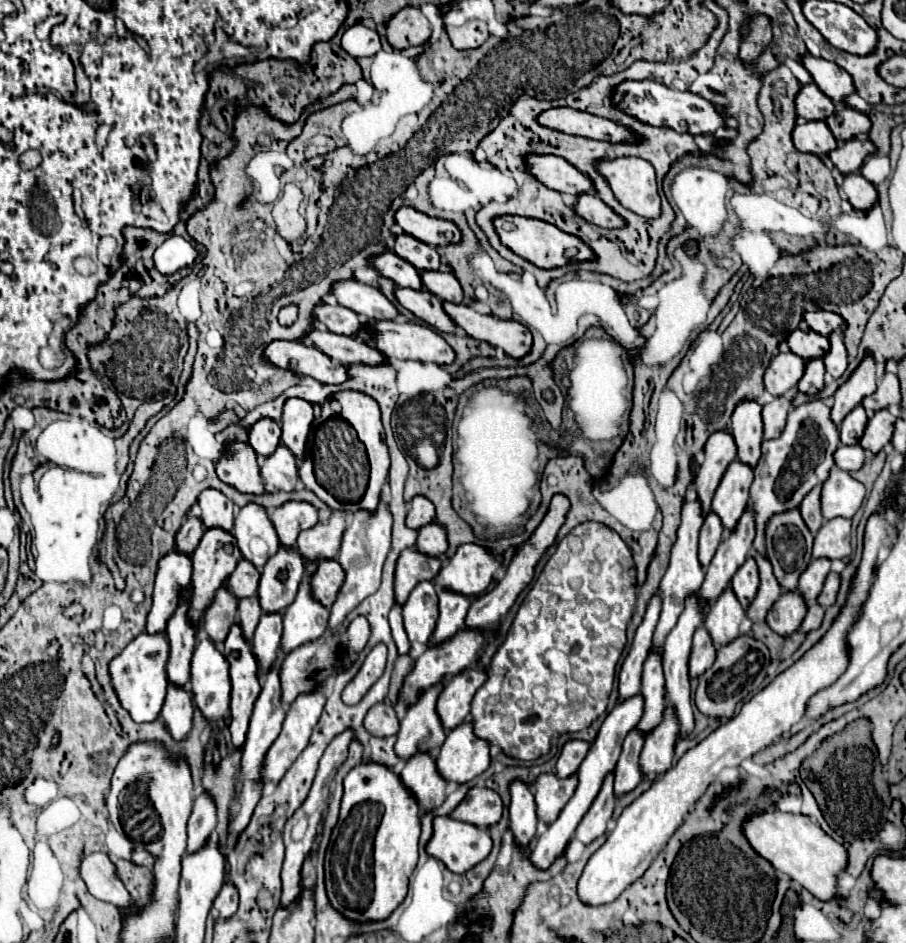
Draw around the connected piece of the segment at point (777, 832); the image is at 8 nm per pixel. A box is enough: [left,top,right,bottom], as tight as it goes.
[744,810,848,902]

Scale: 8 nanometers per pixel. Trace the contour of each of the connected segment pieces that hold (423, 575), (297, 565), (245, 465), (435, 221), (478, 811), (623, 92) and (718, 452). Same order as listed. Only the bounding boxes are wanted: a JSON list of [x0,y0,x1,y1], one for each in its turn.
[[394,548,440,604],[258,546,304,614],[216,442,266,494],[396,206,462,246],[450,788,502,828],[614,80,726,134],[696,432,736,518]]

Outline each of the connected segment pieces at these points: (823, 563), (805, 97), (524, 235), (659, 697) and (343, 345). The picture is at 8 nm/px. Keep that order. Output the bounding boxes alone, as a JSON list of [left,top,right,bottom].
[[798,558,830,604],[796,84,836,122],[494,216,596,270],[636,650,666,736],[308,332,390,366]]

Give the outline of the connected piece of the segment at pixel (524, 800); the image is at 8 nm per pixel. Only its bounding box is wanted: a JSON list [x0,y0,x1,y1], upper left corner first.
[510,782,536,848]

